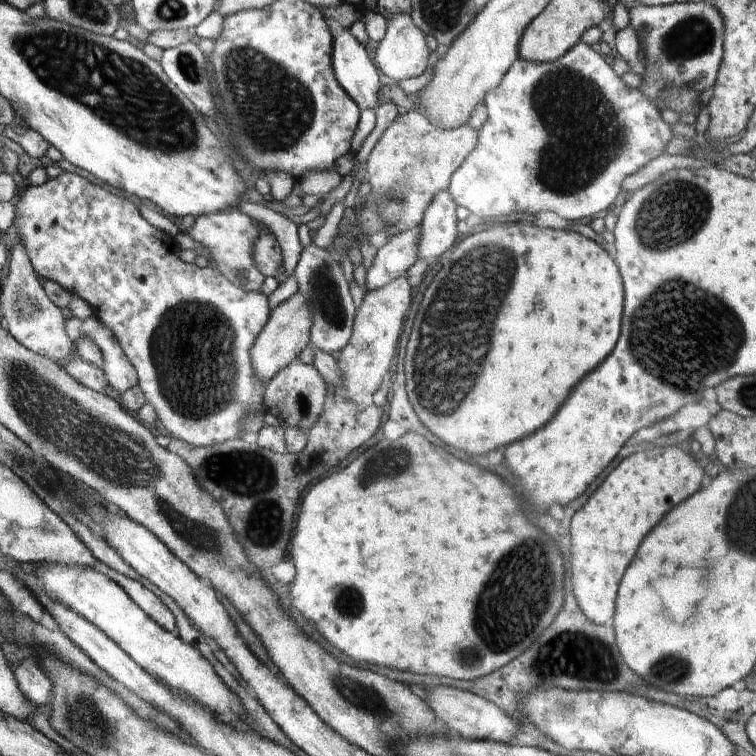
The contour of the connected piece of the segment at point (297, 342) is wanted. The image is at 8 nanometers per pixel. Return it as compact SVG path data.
M300 292L282 301L270 311L266 326L260 330L250 350L252 368L260 384L266 385L266 382L270 382L282 368L286 368L288 364L299 358L306 345L311 343L310 328L312 328L312 312Z

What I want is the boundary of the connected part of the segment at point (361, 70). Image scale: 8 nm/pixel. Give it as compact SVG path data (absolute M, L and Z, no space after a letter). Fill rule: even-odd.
M344 29L340 34L332 35L332 70L338 84L344 88L344 92L356 102L358 110L375 110L379 105L379 82L377 67L368 57L365 47L352 36L350 29Z

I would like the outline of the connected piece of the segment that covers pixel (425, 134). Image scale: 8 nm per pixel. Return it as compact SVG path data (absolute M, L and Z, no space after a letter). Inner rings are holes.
M416 108L396 116L396 120L374 144L366 163L371 194L380 200L378 210L384 224L382 235L391 239L421 224L434 194L449 188L452 174L476 148L476 142L478 131L470 126L462 125L450 130L436 128Z

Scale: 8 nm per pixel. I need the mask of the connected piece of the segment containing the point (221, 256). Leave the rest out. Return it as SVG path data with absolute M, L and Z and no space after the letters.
M226 210L226 212L216 212L216 214L206 214L195 218L189 233L183 233L192 237L203 246L207 246L216 262L216 270L228 278L234 286L243 288L245 291L260 291L265 276L262 274L252 258L254 252L254 242L260 234L258 224L267 226L262 222L256 222L240 210Z

